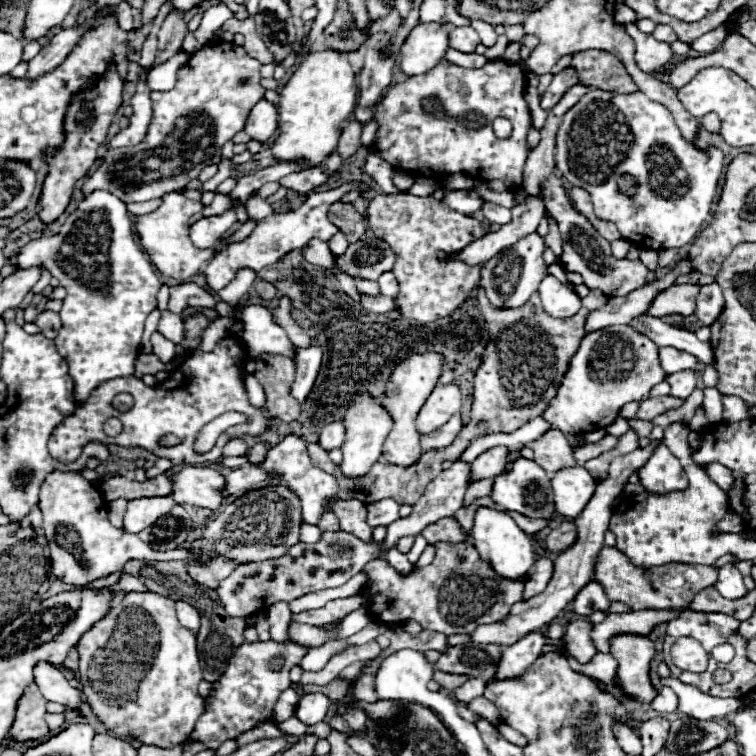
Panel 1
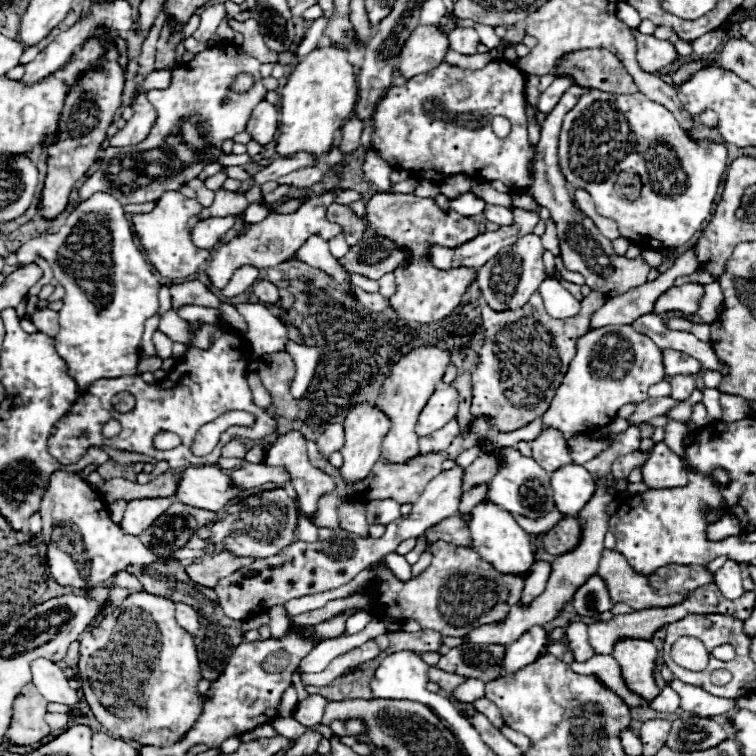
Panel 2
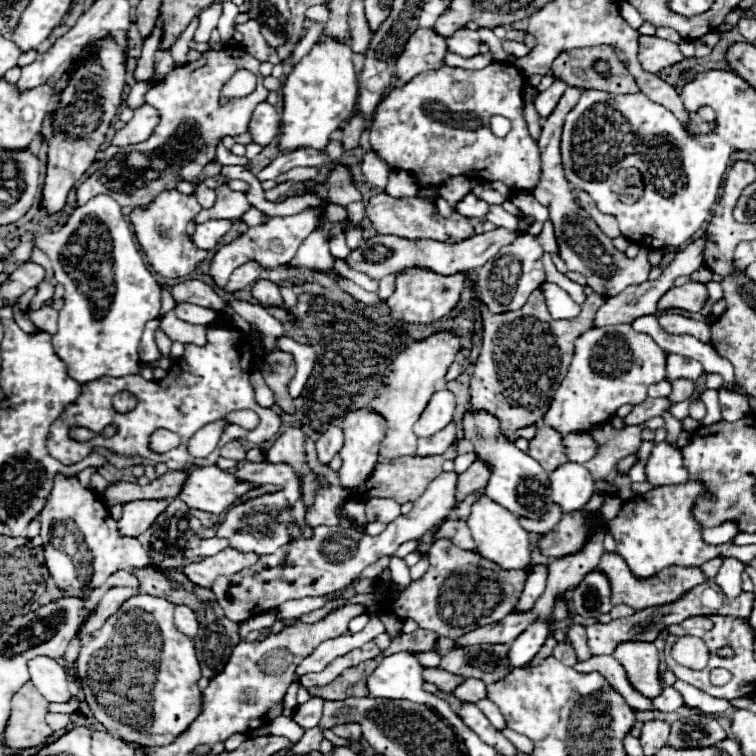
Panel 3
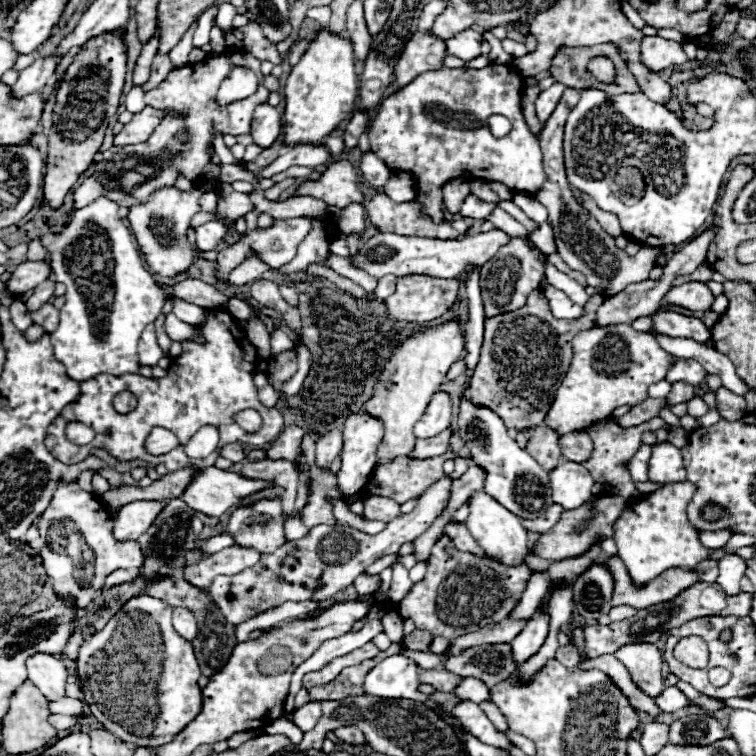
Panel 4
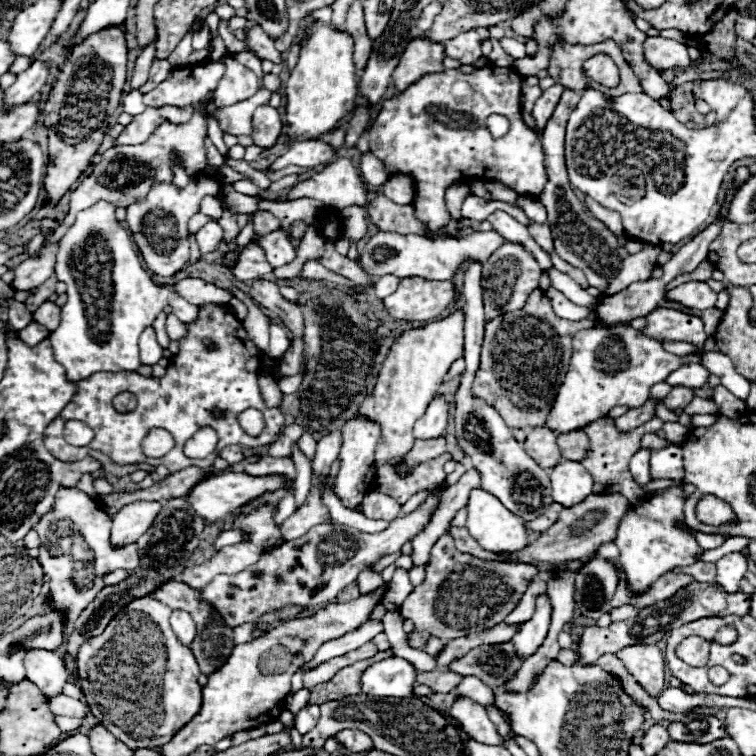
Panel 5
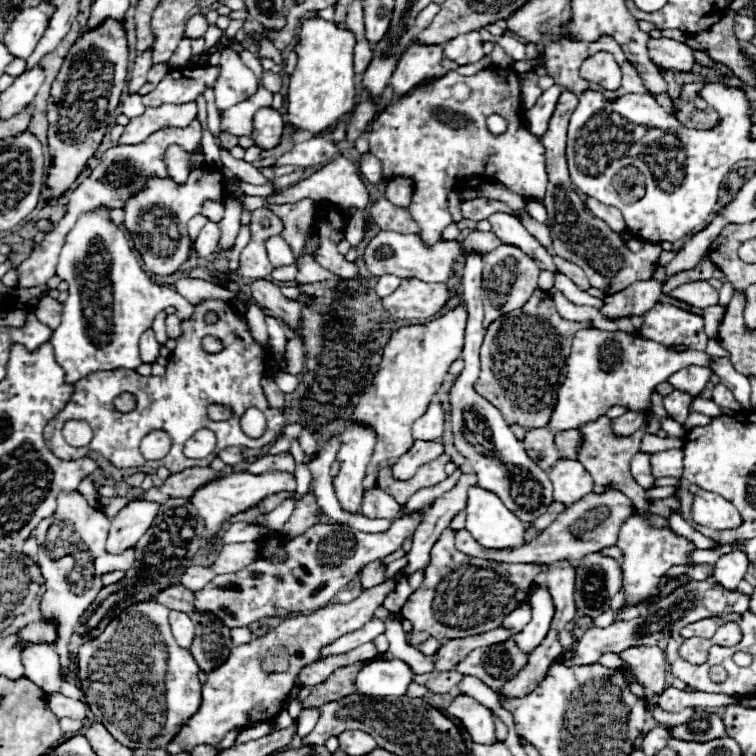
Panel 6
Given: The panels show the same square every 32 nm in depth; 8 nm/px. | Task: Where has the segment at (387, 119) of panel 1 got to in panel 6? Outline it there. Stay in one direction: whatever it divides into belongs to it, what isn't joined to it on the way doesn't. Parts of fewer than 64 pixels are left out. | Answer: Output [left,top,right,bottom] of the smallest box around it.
[368,68,546,246]

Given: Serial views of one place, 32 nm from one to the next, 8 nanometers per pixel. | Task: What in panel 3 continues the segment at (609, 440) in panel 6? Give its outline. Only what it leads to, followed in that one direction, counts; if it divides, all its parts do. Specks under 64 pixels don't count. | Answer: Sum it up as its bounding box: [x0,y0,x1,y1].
[584,416,664,498]

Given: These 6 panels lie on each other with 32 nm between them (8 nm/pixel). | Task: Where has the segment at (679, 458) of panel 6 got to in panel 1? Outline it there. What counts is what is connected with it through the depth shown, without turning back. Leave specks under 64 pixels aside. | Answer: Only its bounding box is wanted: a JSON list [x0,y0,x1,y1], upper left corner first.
[638,442,688,492]

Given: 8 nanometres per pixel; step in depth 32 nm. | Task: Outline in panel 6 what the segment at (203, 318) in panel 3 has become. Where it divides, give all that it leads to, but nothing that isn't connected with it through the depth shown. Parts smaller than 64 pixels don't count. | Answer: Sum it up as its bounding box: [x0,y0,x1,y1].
[50,210,194,384]

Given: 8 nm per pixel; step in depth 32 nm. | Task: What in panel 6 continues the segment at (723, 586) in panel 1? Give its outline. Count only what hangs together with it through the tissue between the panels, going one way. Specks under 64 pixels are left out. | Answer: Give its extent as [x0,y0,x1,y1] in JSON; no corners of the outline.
[714,550,750,590]

